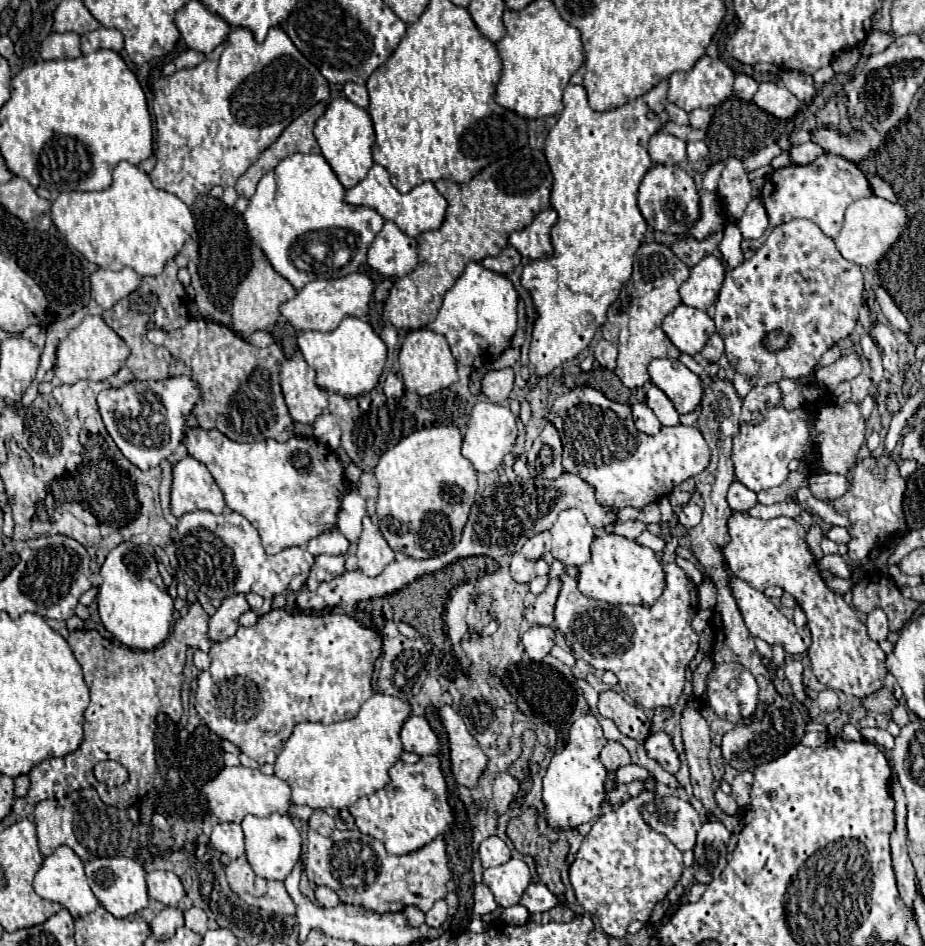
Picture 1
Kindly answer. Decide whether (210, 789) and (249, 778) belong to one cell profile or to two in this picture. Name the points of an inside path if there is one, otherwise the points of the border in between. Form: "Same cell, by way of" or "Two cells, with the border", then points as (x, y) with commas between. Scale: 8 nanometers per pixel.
Same cell, by way of (230, 778)

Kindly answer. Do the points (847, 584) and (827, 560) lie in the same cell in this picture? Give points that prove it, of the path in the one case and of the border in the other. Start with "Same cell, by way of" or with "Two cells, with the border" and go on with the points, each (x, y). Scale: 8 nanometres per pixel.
Two cells, with the border (821, 572), (830, 572), (834, 577), (840, 577), (840, 579), (849, 579), (853, 577)

